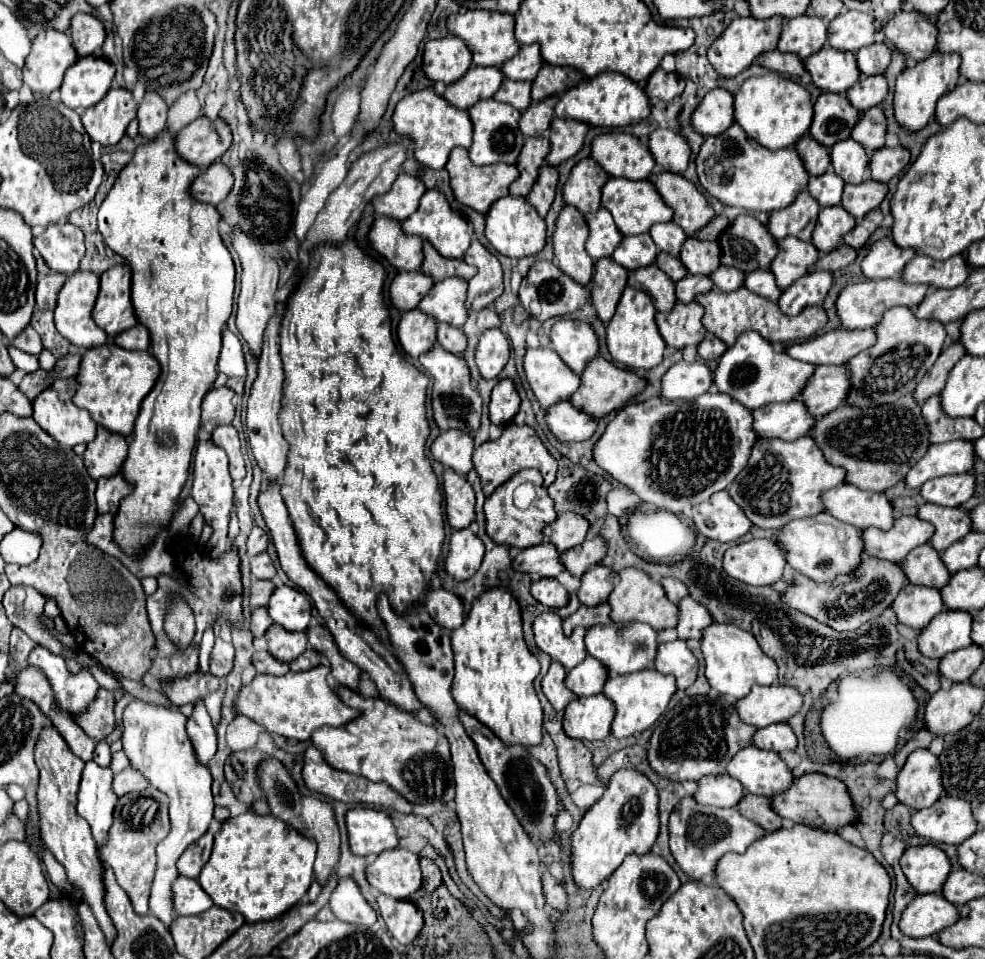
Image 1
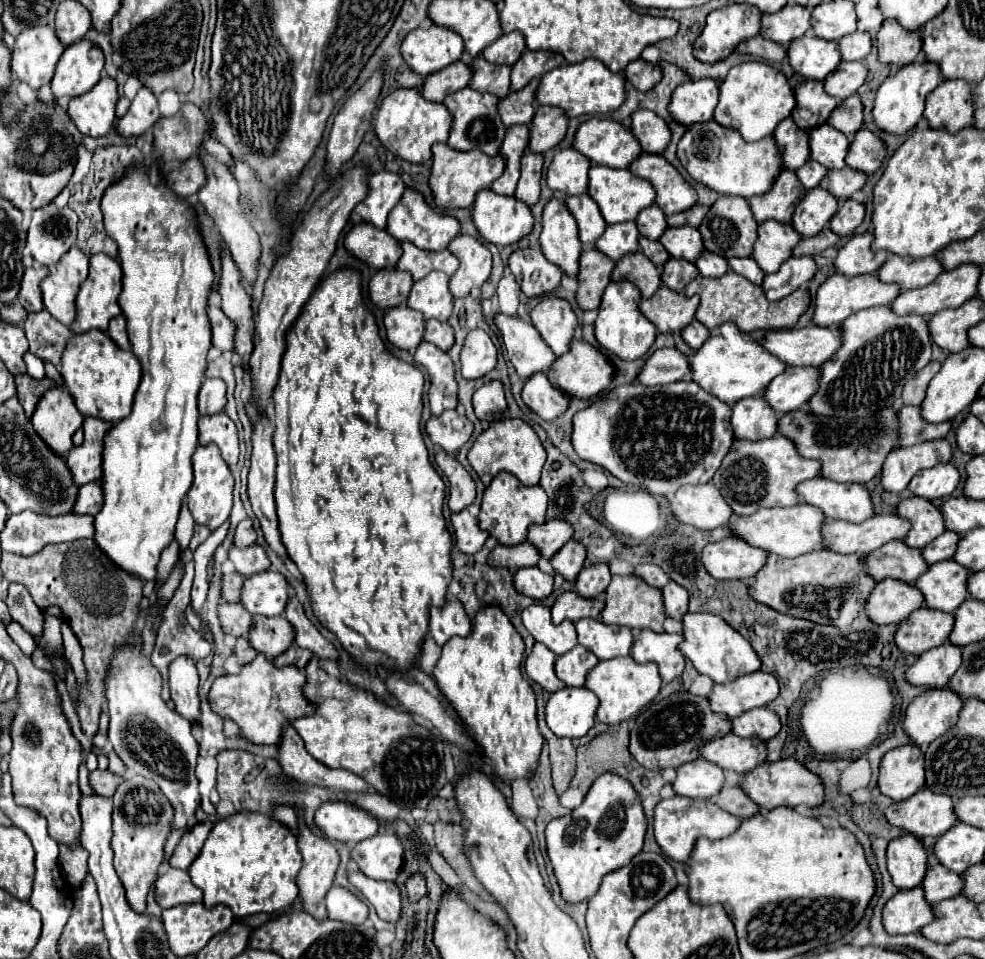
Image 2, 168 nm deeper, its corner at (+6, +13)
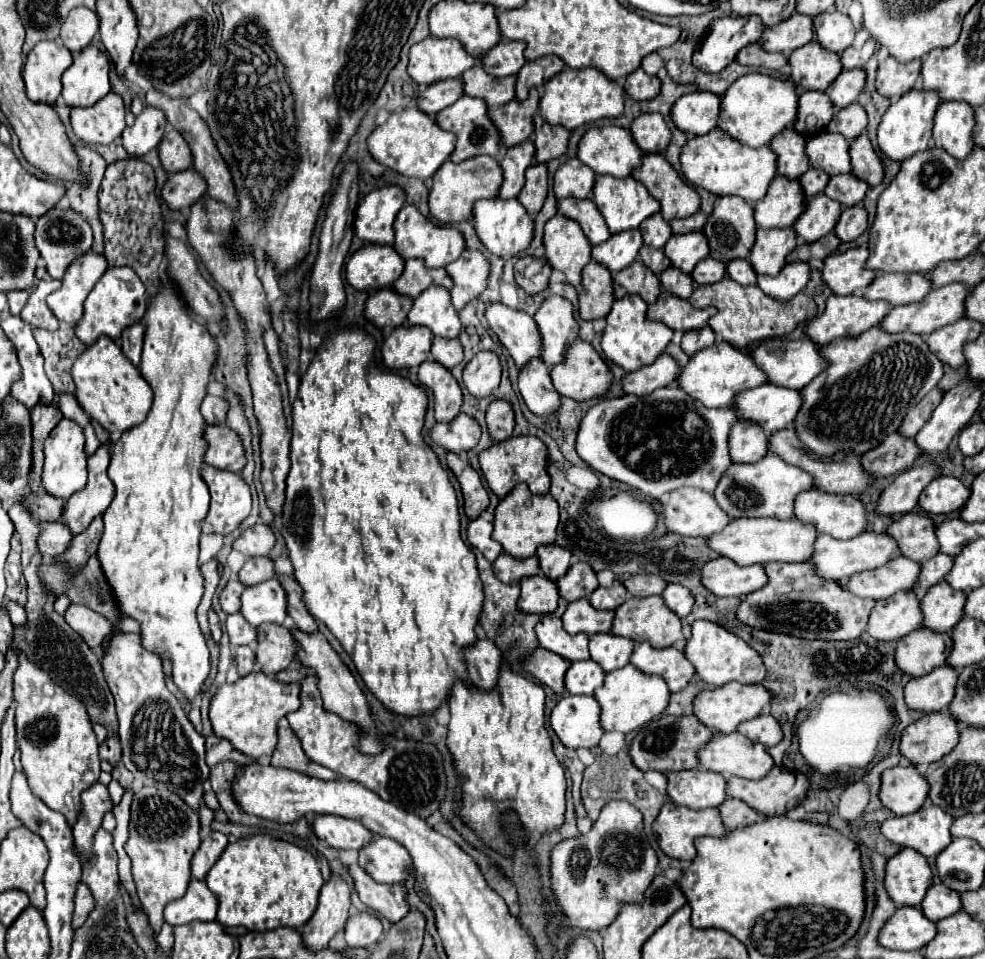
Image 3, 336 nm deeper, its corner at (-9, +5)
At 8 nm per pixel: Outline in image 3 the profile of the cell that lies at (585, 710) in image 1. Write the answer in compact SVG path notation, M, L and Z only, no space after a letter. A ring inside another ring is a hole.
M565 695L551 713L551 727L565 747L595 747L605 733L599 727L599 703L595 697Z

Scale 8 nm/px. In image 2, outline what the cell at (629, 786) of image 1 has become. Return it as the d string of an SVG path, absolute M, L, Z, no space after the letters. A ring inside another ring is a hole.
M614 773L600 775L578 809L550 821L546 827L546 853L560 885L562 899L568 903L590 901L604 875L626 867L642 851L644 835L646 817L632 785Z

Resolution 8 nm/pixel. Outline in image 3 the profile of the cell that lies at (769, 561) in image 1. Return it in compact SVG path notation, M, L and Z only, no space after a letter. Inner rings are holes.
M717 557L705 563L701 581L717 597L745 597L767 583L767 573L759 563L739 567L727 557Z

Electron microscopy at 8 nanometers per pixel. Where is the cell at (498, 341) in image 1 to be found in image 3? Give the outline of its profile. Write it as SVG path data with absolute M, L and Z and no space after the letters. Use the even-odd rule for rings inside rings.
M479 351L463 369L463 383L475 397L491 395L501 381L501 361L493 351Z

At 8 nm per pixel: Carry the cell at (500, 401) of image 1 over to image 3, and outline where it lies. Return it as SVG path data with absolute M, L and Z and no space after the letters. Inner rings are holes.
M495 399L489 407L487 407L487 427L489 433L495 441L505 441L511 437L513 429L515 429L515 413L509 401L501 401Z

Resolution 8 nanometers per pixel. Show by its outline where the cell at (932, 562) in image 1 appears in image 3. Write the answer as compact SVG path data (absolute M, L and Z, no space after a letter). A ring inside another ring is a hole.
M897 555L883 567L863 571L847 579L847 589L857 597L887 599L901 589L915 587L919 581L919 571L921 563L911 563L909 559L903 559L903 555Z

